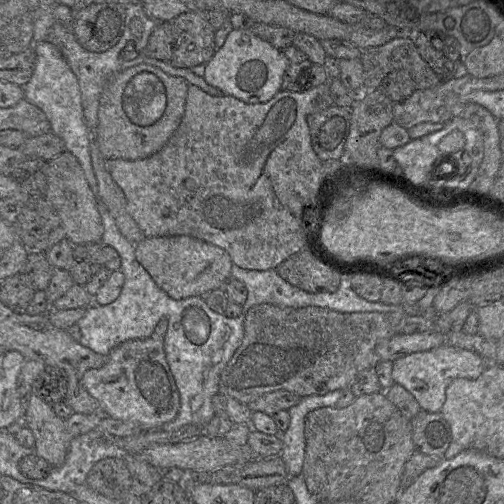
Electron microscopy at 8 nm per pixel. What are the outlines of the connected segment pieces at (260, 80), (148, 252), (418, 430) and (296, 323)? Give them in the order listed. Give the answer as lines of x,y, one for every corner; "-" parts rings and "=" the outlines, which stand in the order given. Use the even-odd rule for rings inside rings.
233,29
224,45
206,64
205,81
218,88
223,95
233,96
246,103
267,102
282,90
282,82
288,67
283,53
256,36
252,30
=
188,235
145,237
135,244
137,261
155,283
174,300
203,296
223,288
231,278
232,260
227,251
=
421,410
412,420
412,439
416,451
443,457
452,442
451,430
440,413
=
257,304
246,312
242,343
221,372
219,392
247,405
264,394
278,390
304,398
350,389
357,374
375,367
379,362
376,346
393,335
389,314
381,312
341,313
318,306
295,308

